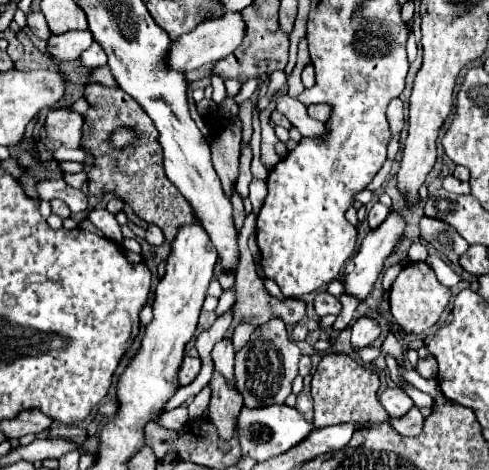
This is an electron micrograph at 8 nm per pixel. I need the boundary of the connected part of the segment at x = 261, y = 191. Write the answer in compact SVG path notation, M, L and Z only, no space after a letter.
M253 179L251 185L249 185L249 201L253 205L253 215L257 215L261 211L261 205L263 205L263 199L267 197L267 185L265 181L261 179Z

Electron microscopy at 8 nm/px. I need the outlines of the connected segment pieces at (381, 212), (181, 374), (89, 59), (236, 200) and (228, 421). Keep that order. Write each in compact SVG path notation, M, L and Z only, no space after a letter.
M375 203L375 205L371 207L369 215L367 215L369 227L371 227L371 229L377 229L377 227L385 221L385 217L387 217L387 215L389 215L389 207L385 207L383 203Z
M185 357L179 371L177 371L177 385L183 387L183 385L189 385L197 373L201 369L201 359L195 359L195 357Z
M93 43L89 49L83 51L83 55L79 57L79 63L81 63L83 67L87 67L87 69L103 67L103 65L107 65L107 55L103 53L103 49L101 49L97 43Z
M235 193L235 195L231 197L231 203L233 203L233 221L235 221L235 229L237 229L237 231L241 231L243 221L245 221L245 209L243 209L243 201L241 201L241 197Z
M213 371L209 387L209 421L215 425L219 439L229 441L235 435L235 417L243 409L243 395L237 385L229 385L229 381L219 371Z

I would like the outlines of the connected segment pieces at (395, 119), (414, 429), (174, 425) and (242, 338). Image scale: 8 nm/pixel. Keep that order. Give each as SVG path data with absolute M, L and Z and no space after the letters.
M393 99L387 107L387 121L391 125L391 141L389 141L389 159L395 159L399 151L399 137L403 129L403 103L401 99Z
M413 407L407 415L403 415L399 419L391 419L391 425L397 433L407 435L407 437L415 437L423 429L423 413L419 411L419 407Z
M177 407L173 411L167 411L159 417L159 425L163 429L169 429L169 431L181 431L185 425L189 423L189 417L187 417L187 409L185 407Z
M239 323L237 327L235 327L235 331L233 331L233 345L235 345L235 351L239 349L239 347L243 347L247 341L249 341L249 335L253 333L253 325L251 323Z

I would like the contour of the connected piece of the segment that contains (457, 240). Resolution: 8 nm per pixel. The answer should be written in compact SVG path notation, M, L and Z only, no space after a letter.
M423 217L421 219L421 237L431 243L437 251L441 251L453 265L459 265L461 255L467 253L469 243L447 223L441 219Z

